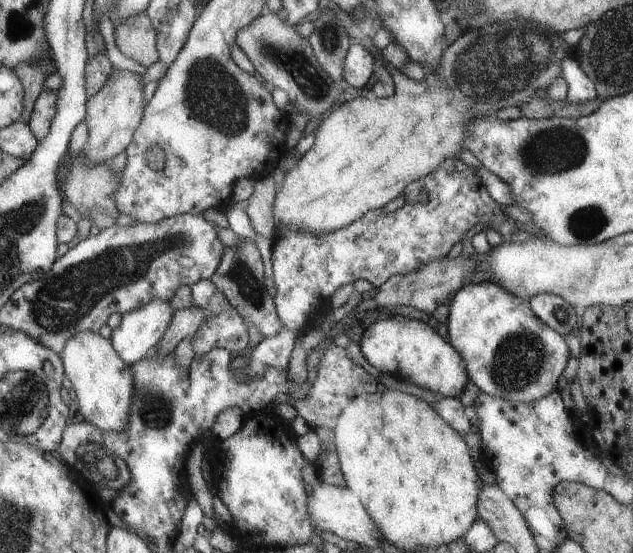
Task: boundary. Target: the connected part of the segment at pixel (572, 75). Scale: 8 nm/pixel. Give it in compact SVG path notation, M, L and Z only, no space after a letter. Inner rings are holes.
M570 58L564 59L561 65L561 75L567 83L565 99L573 104L590 101L596 97L595 85L582 71L580 62Z

